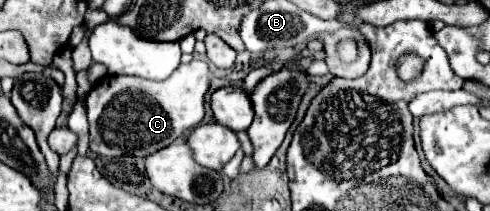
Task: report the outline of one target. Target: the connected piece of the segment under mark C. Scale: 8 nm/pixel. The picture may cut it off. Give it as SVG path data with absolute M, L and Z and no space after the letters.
M204 60L180 64L174 74L162 82L136 76L106 76L86 96L90 122L90 150L100 156L150 156L176 138L194 130L206 114L206 92L210 88L210 70Z

